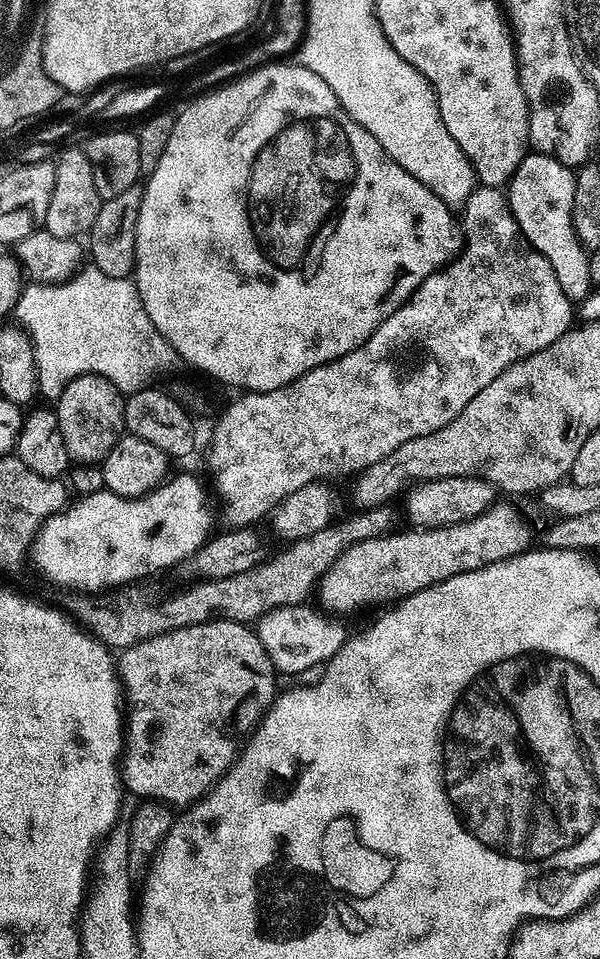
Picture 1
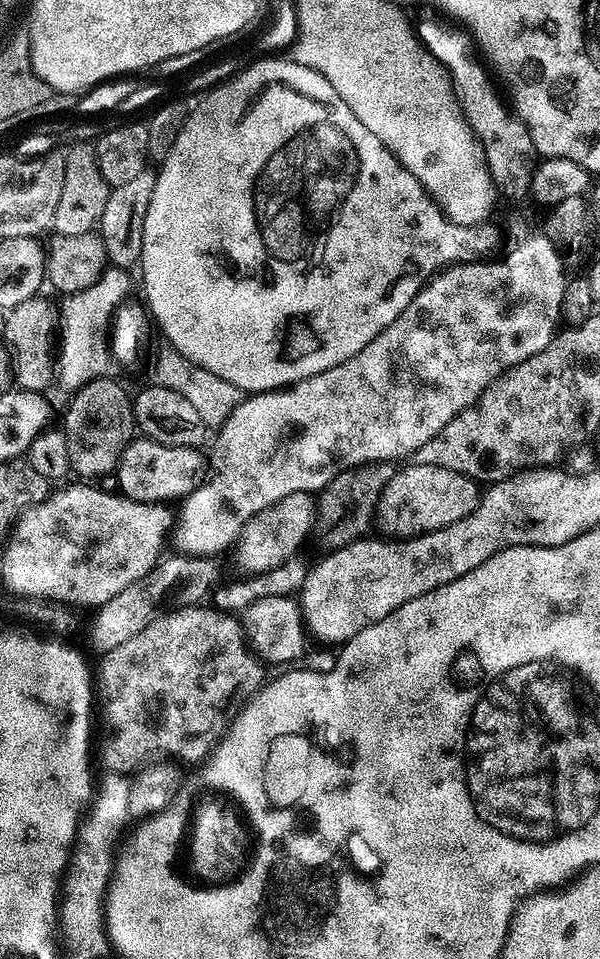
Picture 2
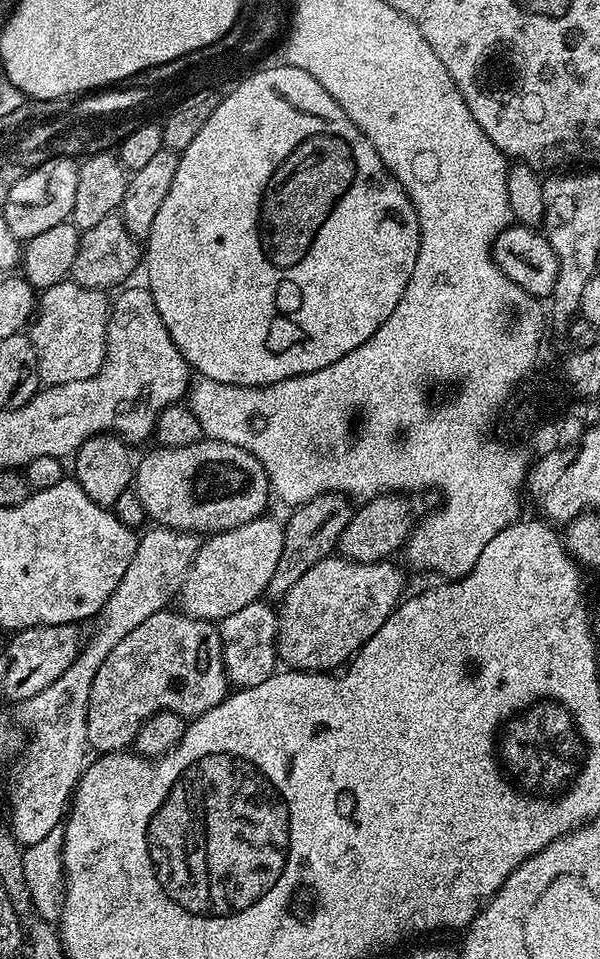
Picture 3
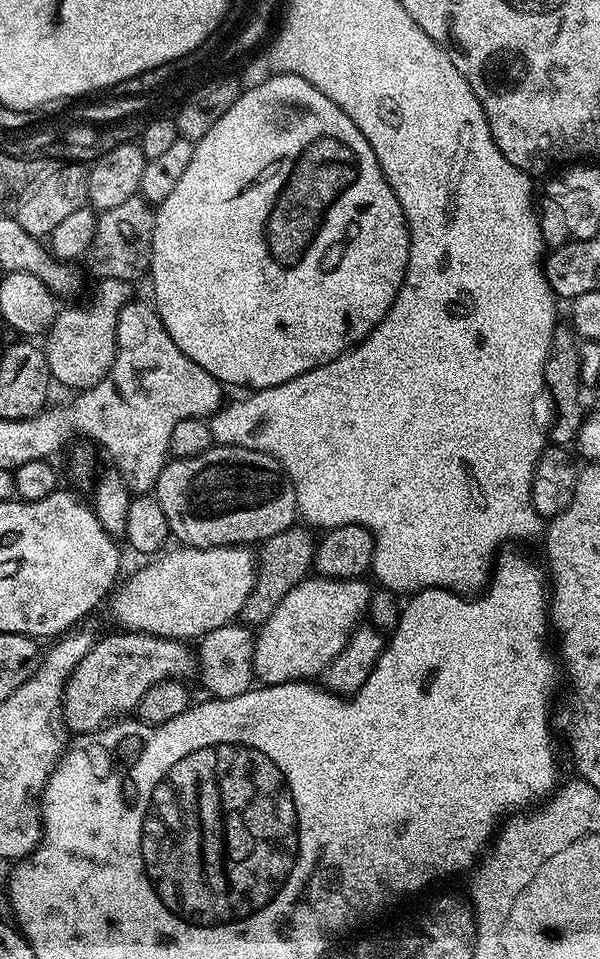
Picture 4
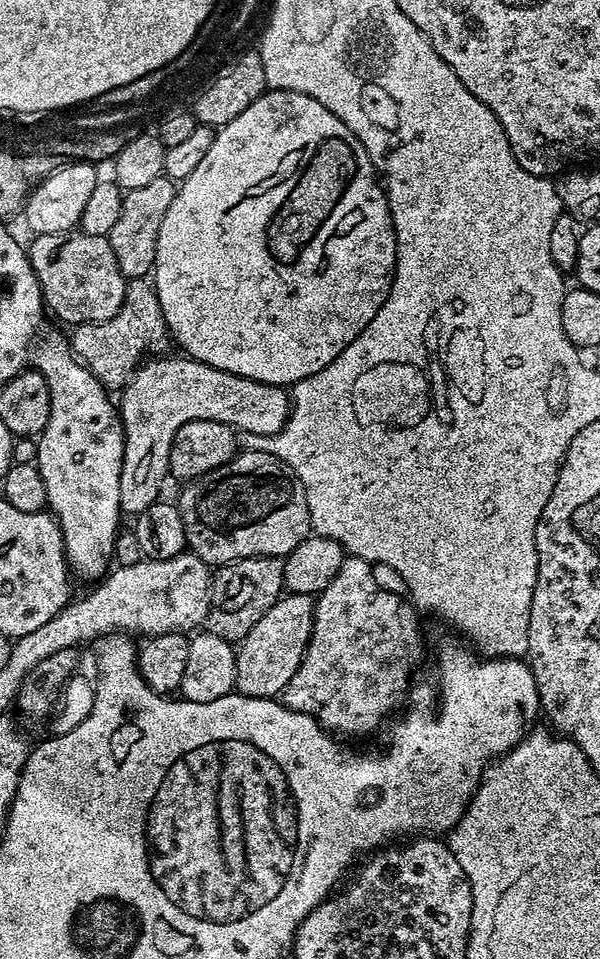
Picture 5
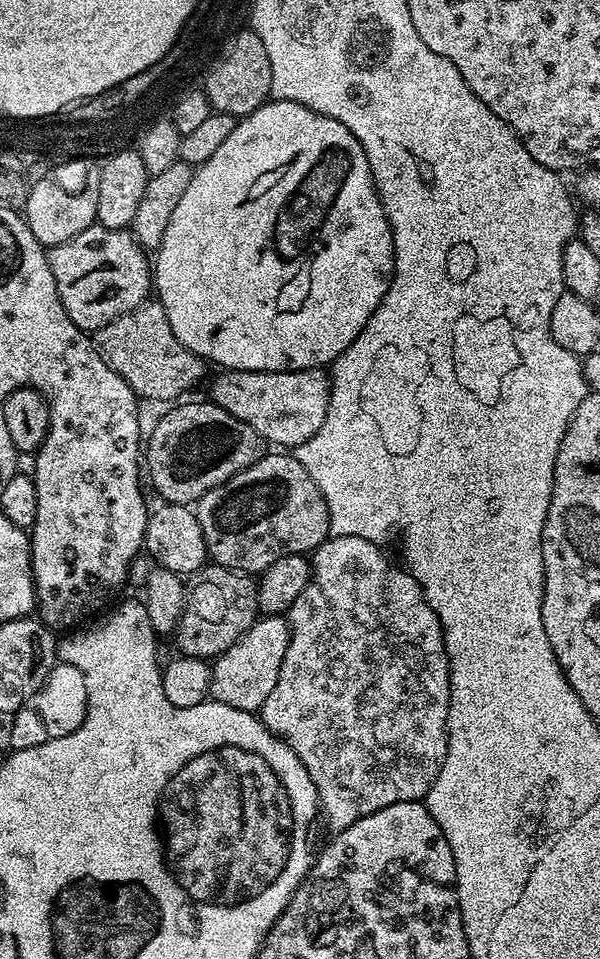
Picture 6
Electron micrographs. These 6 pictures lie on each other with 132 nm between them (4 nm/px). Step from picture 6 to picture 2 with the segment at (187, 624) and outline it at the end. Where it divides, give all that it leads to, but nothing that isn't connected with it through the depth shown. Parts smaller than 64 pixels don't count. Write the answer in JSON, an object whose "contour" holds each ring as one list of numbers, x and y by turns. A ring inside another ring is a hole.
{"contour":[[391,463,363,464,357,468,338,474,325,488,321,488,316,501,316,519,314,523,314,540,324,550,341,548,361,539,364,532,373,525,376,506,383,488,391,480,394,468]]}

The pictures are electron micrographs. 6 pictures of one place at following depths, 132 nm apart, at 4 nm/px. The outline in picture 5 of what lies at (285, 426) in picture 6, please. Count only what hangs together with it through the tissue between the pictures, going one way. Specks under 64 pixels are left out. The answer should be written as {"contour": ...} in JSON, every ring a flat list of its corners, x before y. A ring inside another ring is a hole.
{"contour":[[160,354,155,358,143,361,132,372,132,377,119,393,118,415,123,428,124,453,122,454,122,474,118,482,120,495,120,511,124,514,135,514,146,510,146,506,157,503,161,499,160,491,164,488,164,479,169,479,168,448,172,444,174,434,186,422,205,420,206,422,222,422,229,424,241,433,249,432,255,436,272,436,288,421,290,396,279,384,267,384,250,378,242,378,238,374,230,374,226,370,218,370,214,366,206,366,202,362,185,358,183,355,168,356]]}

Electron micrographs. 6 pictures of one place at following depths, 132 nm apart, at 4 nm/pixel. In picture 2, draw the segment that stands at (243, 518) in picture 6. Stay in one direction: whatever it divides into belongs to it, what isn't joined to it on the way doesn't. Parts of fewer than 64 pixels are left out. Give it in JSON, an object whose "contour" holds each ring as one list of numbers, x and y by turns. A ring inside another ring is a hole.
{"contour":[[133,438,126,446,121,460,114,471,114,479,120,483,119,491,123,495,137,500,143,504,164,504,172,502,168,500,183,501,196,488,205,483,206,480,206,456,203,451,195,448,179,448,178,446,166,446,162,442,154,442,147,438]]}

